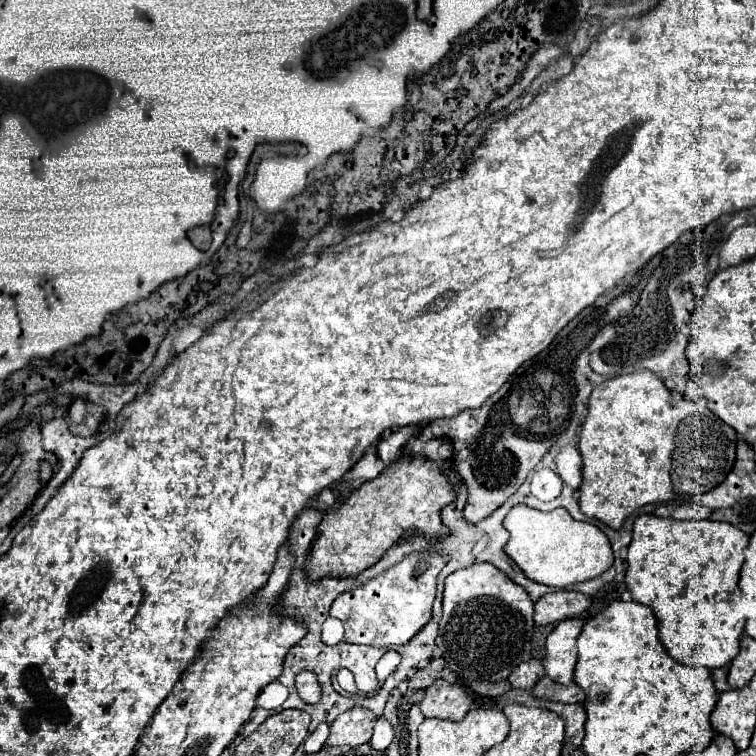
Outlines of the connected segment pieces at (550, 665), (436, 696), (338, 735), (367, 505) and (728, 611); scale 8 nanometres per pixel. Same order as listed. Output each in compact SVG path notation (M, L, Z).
M581 618L563 620L547 636L547 642L545 642L545 650L547 650L543 658L545 674L553 682L559 682L563 686L573 682L573 670L577 662L575 640L581 634L581 626L583 626Z
M435 680L427 690L425 698L419 704L425 718L441 718L441 720L463 720L471 710L473 698L461 684L449 684L445 680Z
M351 708L335 718L329 726L329 746L357 748L371 740L377 716L367 708Z
M425 458L399 460L383 470L375 480L365 482L353 490L349 498L331 506L317 528L315 544L303 564L309 580L325 576L349 578L367 570L409 530L415 528L423 534L443 532L445 526L439 518L443 506L455 500L455 490L439 472L437 464Z
M643 514L633 524L633 538L627 552L625 582L633 600L653 610L657 618L659 638L671 658L679 664L699 664L709 670L729 664L739 652L739 640L745 626L745 616L737 606L737 580L745 562L745 550L750 536L727 522L713 520L673 520Z

